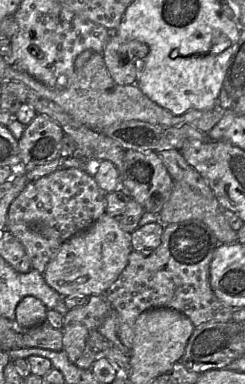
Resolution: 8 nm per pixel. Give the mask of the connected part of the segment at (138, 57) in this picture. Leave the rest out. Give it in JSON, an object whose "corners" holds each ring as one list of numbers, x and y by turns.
{"corners":[[111,31,108,43,102,52,107,70,119,85,137,84,143,60,149,47,138,40,125,40]]}

